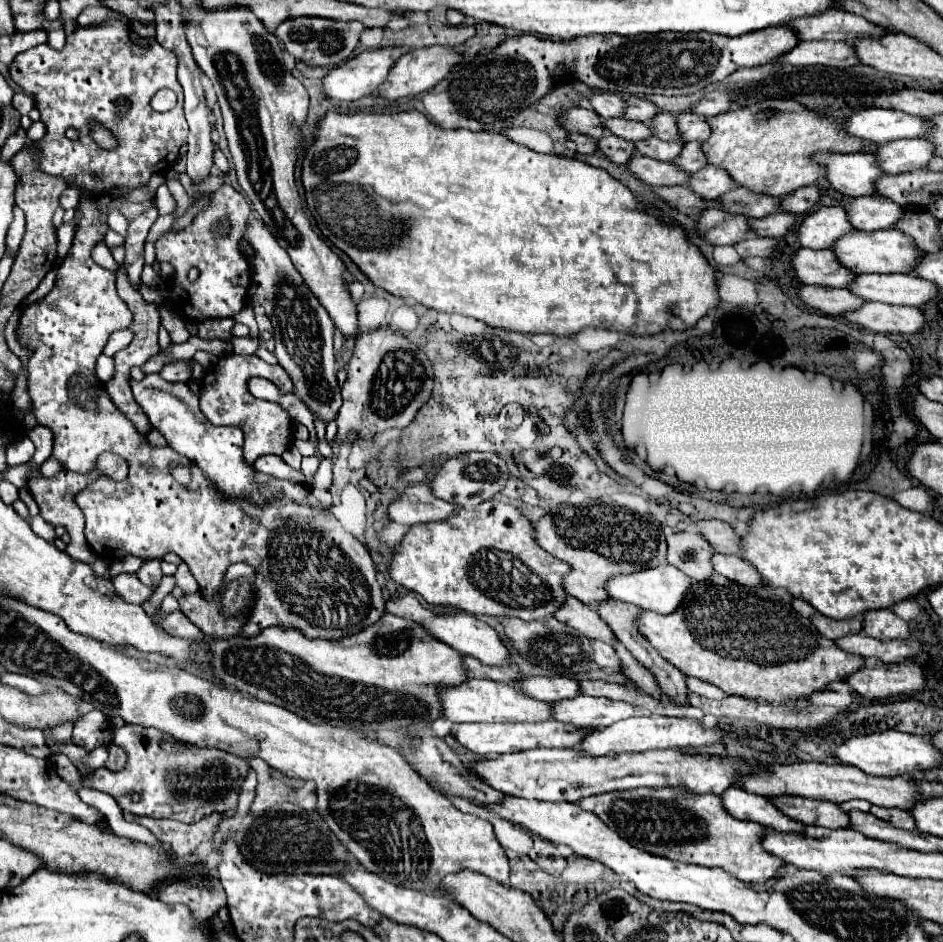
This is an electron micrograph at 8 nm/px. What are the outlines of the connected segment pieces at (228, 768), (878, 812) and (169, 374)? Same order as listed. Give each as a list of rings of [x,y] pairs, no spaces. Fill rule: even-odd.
[[[125,724],[123,728],[113,730],[113,742],[129,756],[127,766],[119,772],[97,768],[89,780],[83,780],[83,786],[111,794],[123,812],[179,822],[197,822],[211,812],[223,814],[237,806],[241,782],[249,770],[247,760],[217,748],[191,748],[177,754],[165,754],[159,748],[159,736],[161,734],[155,728],[137,724]],[[133,792],[141,794],[137,802],[131,798]]]
[[[871,806],[871,814],[891,822],[895,828],[903,828],[903,830],[915,830],[915,820],[907,810],[899,810],[899,808],[881,808],[881,806]]]
[[[175,362],[175,364],[167,364],[161,368],[159,376],[165,378],[167,382],[187,382],[189,380],[189,372],[191,366],[185,362]]]

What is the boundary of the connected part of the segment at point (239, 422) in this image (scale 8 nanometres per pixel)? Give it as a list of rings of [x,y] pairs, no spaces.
[[[229,354],[229,356],[223,356],[223,360],[219,360],[213,368],[207,370],[205,378],[201,380],[199,396],[200,410],[212,424],[239,426],[243,430],[245,434],[243,458],[247,464],[253,464],[263,454],[281,456],[291,446],[291,440],[293,440],[293,424],[289,414],[279,404],[259,400],[247,390],[247,380],[251,376],[267,378],[273,384],[277,384],[281,392],[291,392],[291,378],[279,364],[271,366],[257,356]]]

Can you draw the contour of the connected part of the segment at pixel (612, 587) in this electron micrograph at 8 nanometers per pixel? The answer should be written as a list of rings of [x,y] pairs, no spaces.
[[[665,564],[665,566],[655,566],[649,570],[641,570],[635,574],[625,574],[625,576],[615,576],[607,582],[607,592],[611,598],[621,600],[621,602],[631,602],[643,610],[659,612],[659,614],[669,614],[685,602],[685,594],[689,592],[691,578],[681,574],[681,570]]]

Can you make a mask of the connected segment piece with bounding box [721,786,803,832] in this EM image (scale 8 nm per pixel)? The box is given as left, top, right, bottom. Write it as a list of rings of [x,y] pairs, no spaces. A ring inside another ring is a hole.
[[[731,786],[729,790],[725,790],[725,794],[721,794],[721,802],[723,802],[723,808],[733,818],[759,822],[761,826],[771,826],[777,832],[801,832],[803,830],[801,822],[787,818],[767,798],[751,794],[737,786]]]

